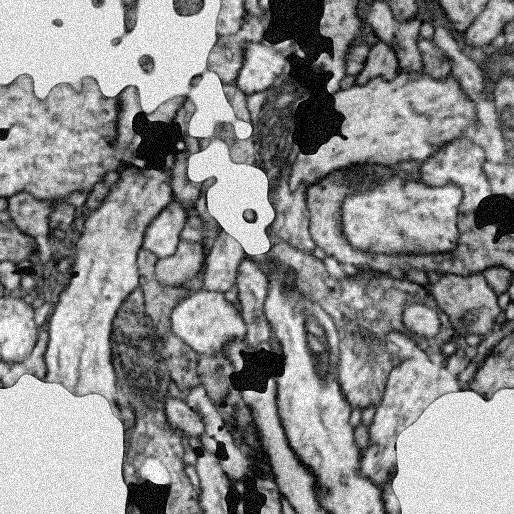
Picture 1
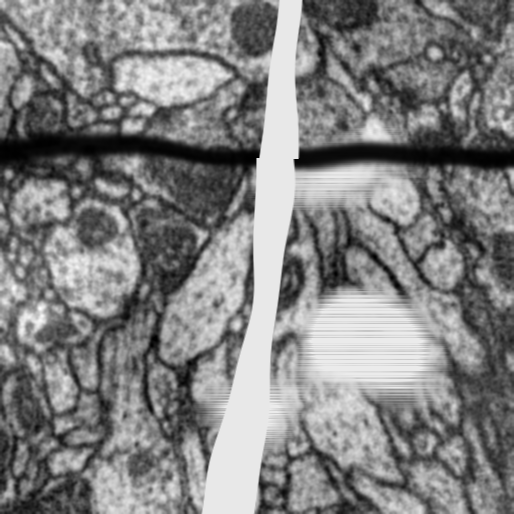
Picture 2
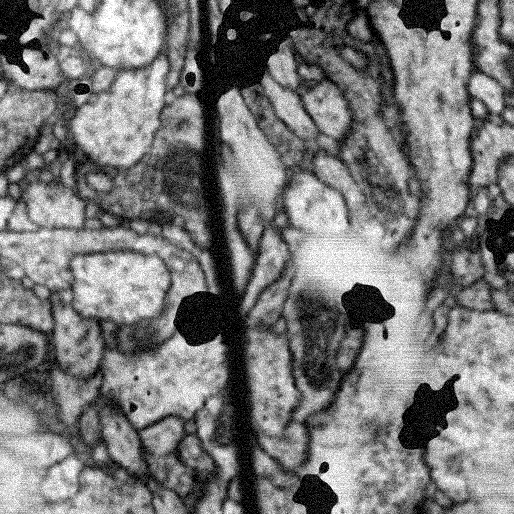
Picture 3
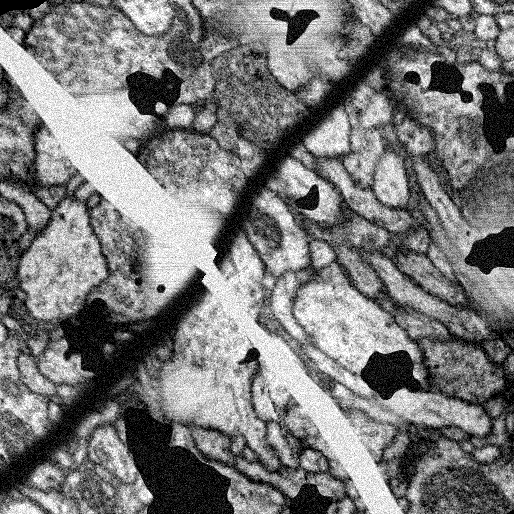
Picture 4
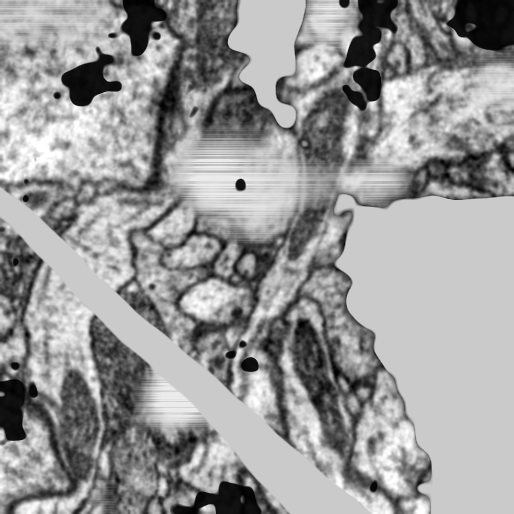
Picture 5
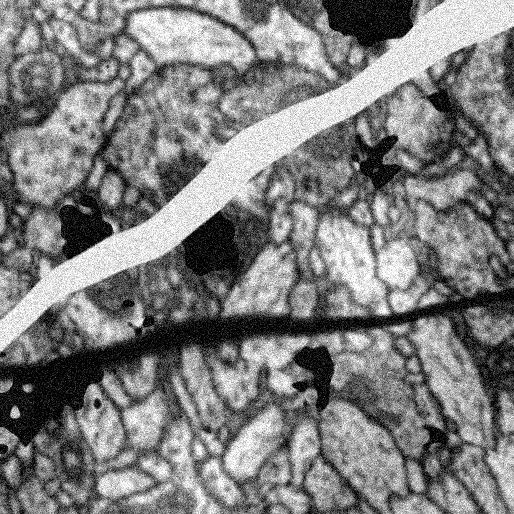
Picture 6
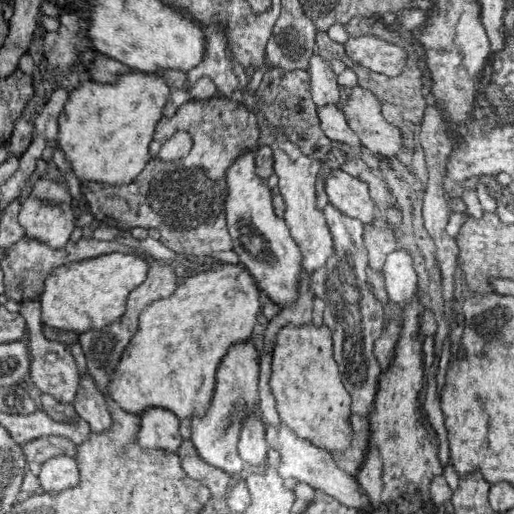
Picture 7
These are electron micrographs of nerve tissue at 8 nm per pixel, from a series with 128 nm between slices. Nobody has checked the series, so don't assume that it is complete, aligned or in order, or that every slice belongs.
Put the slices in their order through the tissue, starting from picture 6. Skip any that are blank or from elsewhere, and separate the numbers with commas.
6, 2, 4, 7, 3, 1, 5

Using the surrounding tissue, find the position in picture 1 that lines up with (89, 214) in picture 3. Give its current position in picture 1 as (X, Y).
(428, 285)

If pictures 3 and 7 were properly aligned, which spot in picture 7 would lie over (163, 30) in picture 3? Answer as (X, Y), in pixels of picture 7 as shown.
(171, 37)

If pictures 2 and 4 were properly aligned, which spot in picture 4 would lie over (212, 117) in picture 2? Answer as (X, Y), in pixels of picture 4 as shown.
(191, 138)

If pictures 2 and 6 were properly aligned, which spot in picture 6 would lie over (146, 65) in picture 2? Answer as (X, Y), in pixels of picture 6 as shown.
(138, 16)

